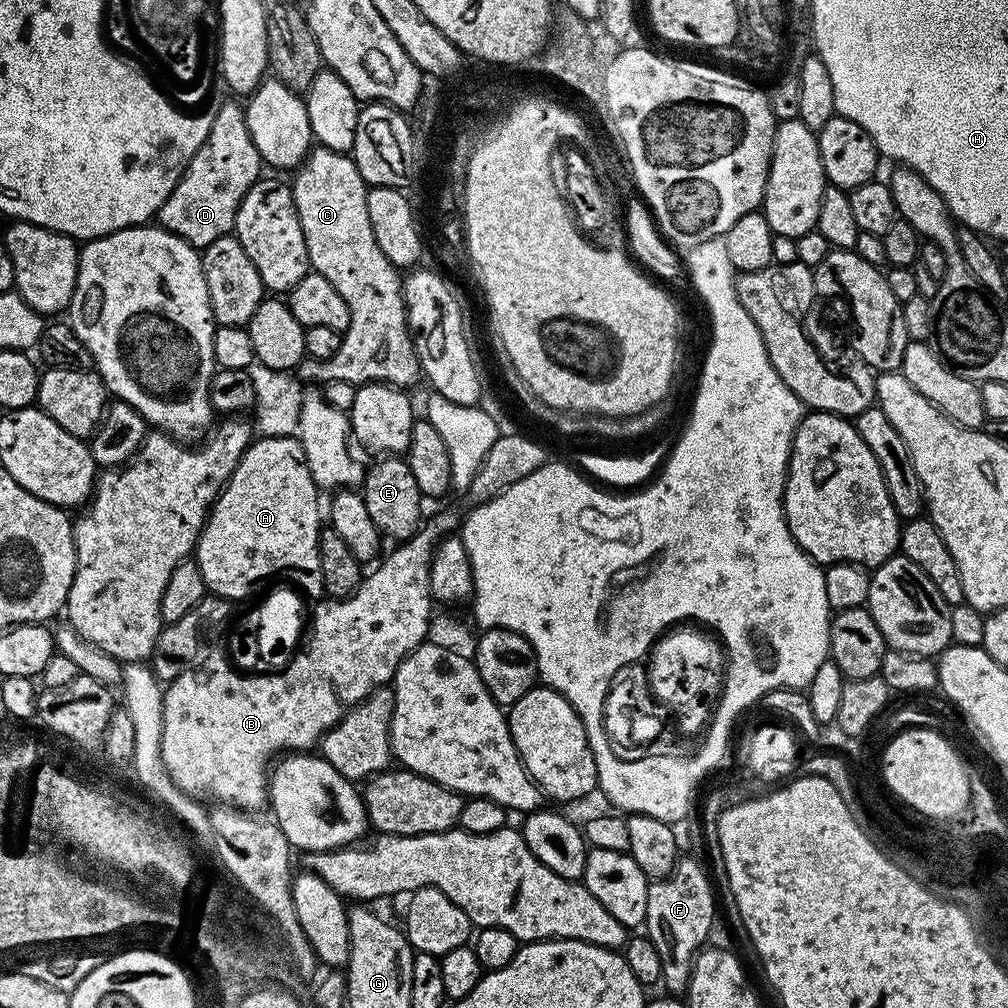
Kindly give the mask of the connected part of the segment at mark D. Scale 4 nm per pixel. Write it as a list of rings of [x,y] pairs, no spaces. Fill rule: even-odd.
[[[228,102],[221,103],[208,124],[208,136],[203,146],[194,154],[172,192],[171,232],[197,250],[206,249],[210,242],[229,235],[236,226],[236,211],[241,198],[252,184],[261,179],[260,168],[262,161],[250,138],[244,108]]]

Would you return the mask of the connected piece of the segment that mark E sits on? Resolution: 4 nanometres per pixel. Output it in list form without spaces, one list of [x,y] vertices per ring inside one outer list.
[[[388,454],[377,460],[380,460],[377,464],[369,463],[364,473],[362,495],[366,502],[366,511],[374,526],[378,526],[381,537],[388,539],[389,536],[392,542],[406,542],[420,529],[425,515],[426,498],[418,490],[414,470],[410,470],[407,459]]]

